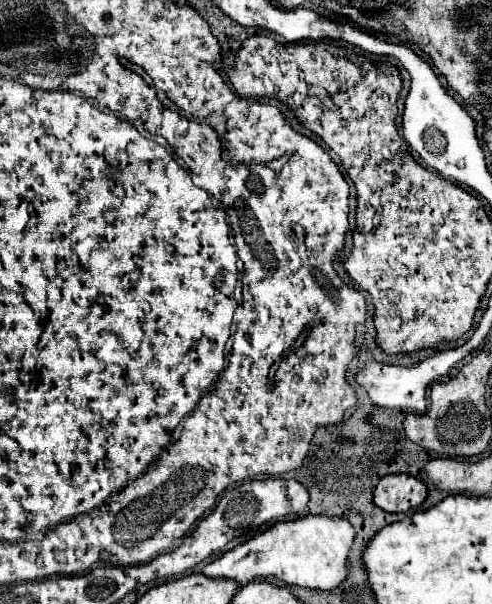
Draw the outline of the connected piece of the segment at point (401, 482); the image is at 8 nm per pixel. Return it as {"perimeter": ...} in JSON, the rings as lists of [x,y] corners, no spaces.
{"perimeter":[[[407,473],[383,477],[373,495],[375,505],[389,513],[405,513],[417,509],[419,505],[423,505],[425,499],[427,499],[425,483]]]}

